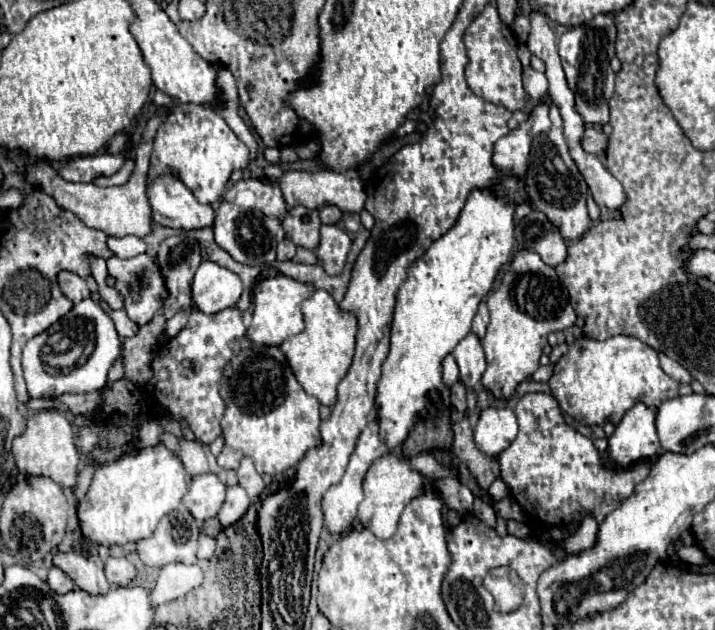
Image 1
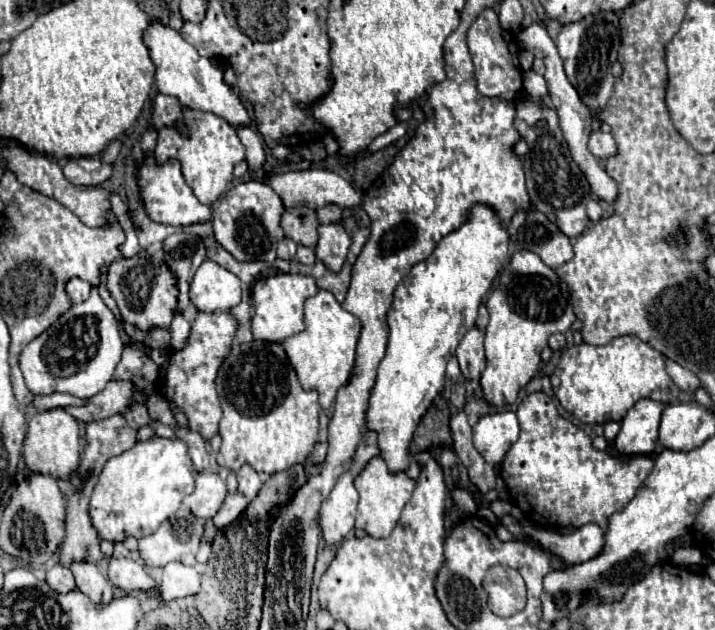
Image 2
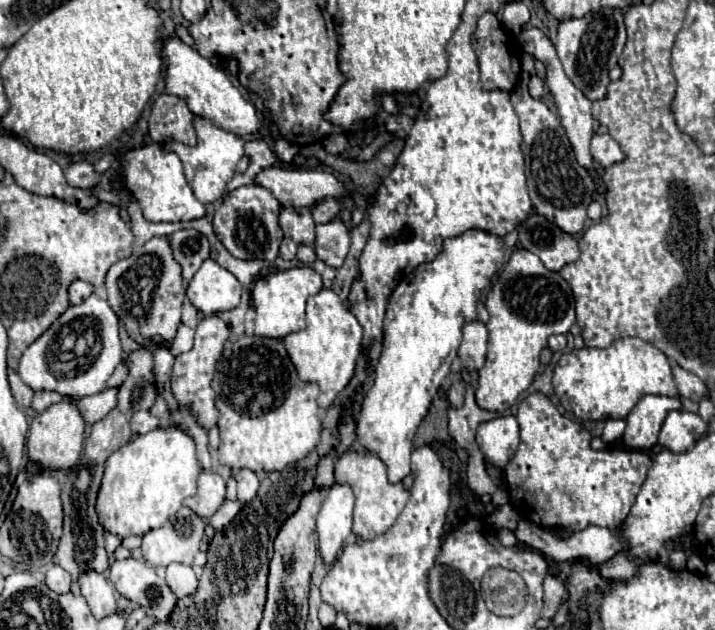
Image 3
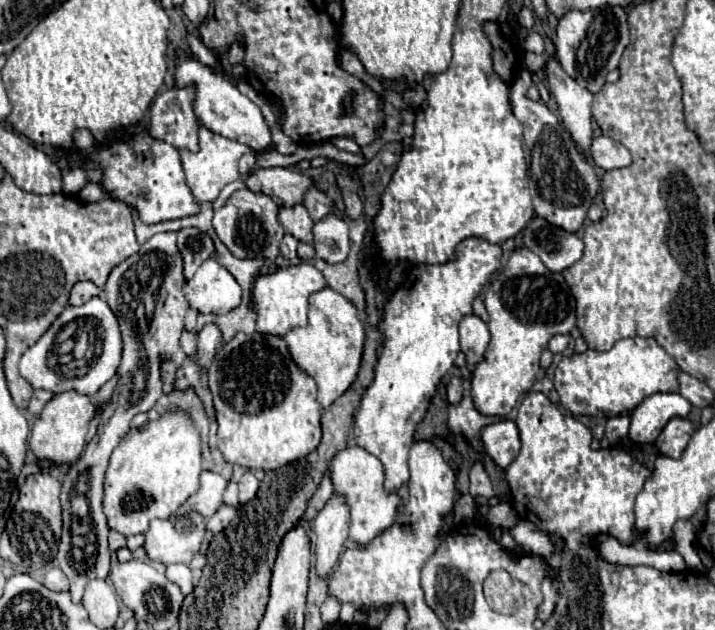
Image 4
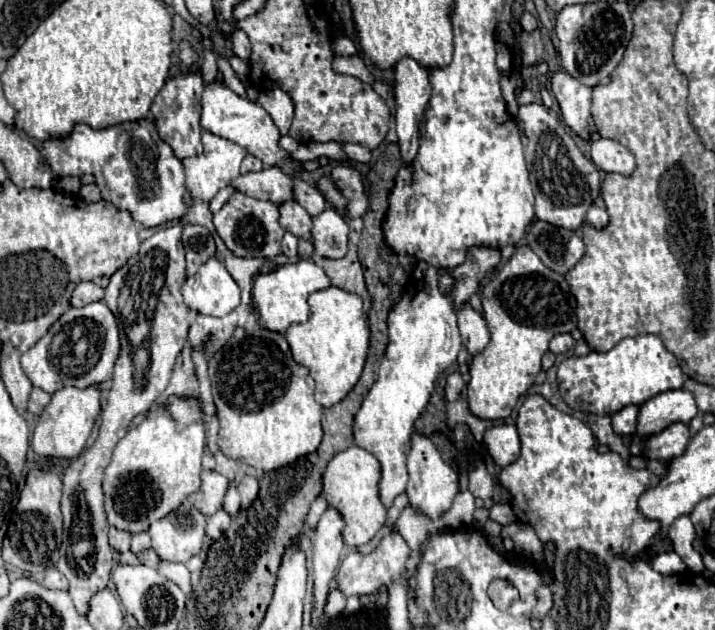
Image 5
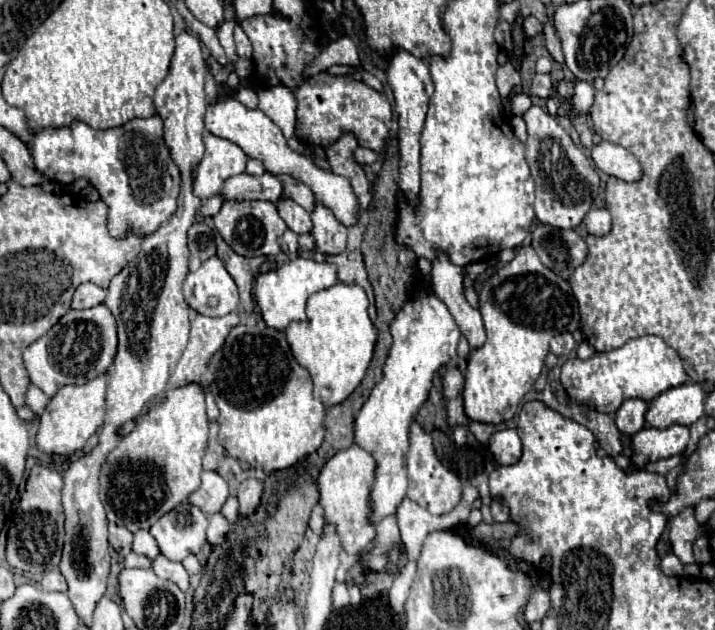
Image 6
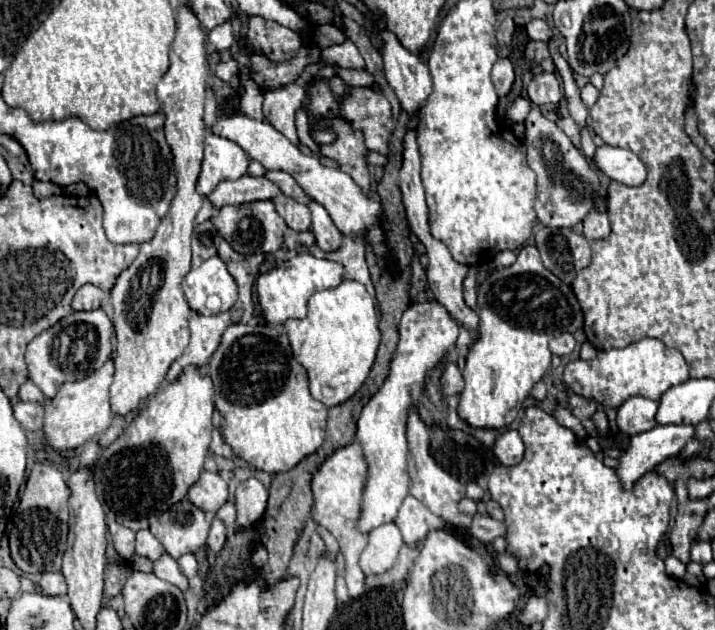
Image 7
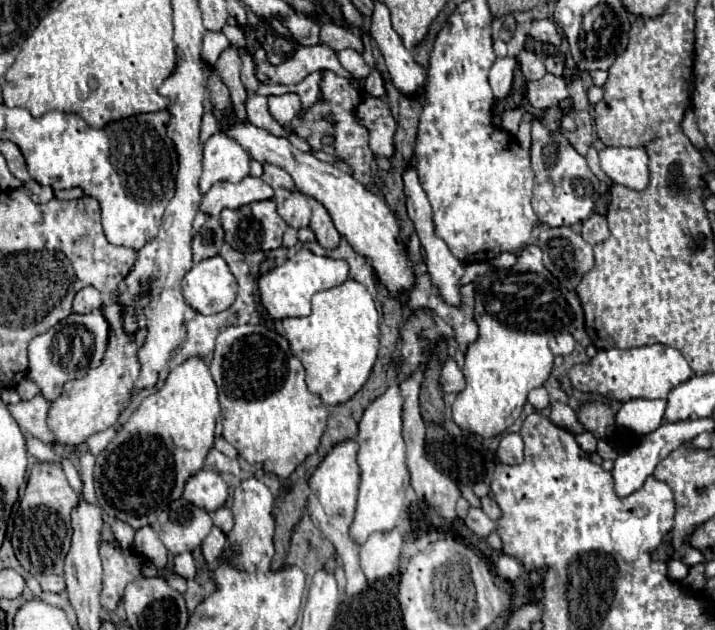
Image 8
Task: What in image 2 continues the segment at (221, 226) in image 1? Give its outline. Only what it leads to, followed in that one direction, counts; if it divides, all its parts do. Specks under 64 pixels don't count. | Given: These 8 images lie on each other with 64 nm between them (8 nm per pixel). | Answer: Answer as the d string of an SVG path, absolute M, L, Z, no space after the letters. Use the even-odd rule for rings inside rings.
M260 180L250 182L238 182L234 184L226 196L222 196L216 202L214 214L212 214L212 226L216 240L234 256L240 260L262 260L262 262L274 262L276 260L276 246L284 238L284 232L280 228L280 216L284 212L282 200L278 194Z

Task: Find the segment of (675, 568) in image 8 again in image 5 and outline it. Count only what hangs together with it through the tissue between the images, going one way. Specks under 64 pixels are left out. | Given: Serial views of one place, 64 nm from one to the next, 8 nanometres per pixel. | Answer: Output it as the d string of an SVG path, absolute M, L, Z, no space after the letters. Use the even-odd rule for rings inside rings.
M662 552L656 554L652 560L652 566L660 572L660 574L682 574L686 570L686 564L682 562L682 558L676 552Z

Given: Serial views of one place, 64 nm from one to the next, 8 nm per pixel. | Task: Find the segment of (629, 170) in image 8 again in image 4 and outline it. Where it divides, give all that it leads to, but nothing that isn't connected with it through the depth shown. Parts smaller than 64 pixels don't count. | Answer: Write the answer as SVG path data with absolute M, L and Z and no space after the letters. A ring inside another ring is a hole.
M598 136L592 140L590 146L594 164L604 168L604 170L616 170L616 168L626 168L632 164L630 152L616 140L608 136Z

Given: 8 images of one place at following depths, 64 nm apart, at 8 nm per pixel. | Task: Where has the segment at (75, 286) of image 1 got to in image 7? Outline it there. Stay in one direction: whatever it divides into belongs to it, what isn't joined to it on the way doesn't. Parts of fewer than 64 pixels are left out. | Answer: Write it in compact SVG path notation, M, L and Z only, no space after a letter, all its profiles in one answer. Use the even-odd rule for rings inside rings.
M84 284L72 300L72 310L96 310L100 308L100 300L102 300L102 290L92 284Z

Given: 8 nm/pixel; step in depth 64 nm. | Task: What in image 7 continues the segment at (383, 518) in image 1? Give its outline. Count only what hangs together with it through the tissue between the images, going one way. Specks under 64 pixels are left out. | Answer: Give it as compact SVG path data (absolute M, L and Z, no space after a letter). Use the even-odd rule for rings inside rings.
M356 440L336 450L332 456L328 456L326 462L320 466L320 470L312 476L312 494L314 494L312 520L318 526L326 528L340 544L340 554L344 556L346 562L346 584L350 598L358 598L364 592L364 580L366 580L364 572L358 566L358 556L366 546L366 534L360 534L356 530L364 482L366 482L366 462L362 458L362 448Z

